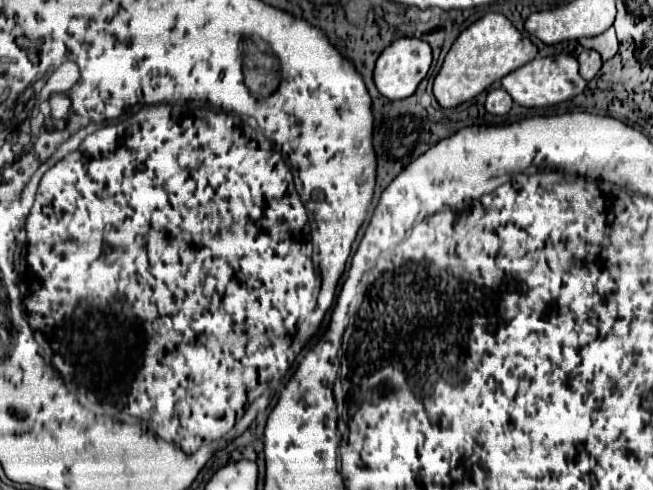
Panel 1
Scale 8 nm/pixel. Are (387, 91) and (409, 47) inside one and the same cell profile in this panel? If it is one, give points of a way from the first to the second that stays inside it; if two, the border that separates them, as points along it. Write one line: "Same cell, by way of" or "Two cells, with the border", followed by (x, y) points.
Same cell, by way of (397, 52)

